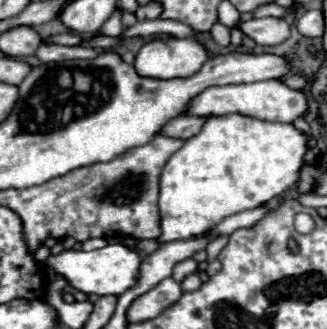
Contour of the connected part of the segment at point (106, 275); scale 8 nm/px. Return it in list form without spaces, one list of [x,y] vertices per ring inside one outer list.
[[[108,244],[92,252],[64,250],[60,254],[50,254],[46,258],[46,266],[62,274],[74,288],[86,294],[98,294],[98,296],[106,296],[106,294],[120,296],[124,290],[130,290],[132,286],[136,286],[140,278],[140,262],[142,262],[142,254],[124,244]]]

